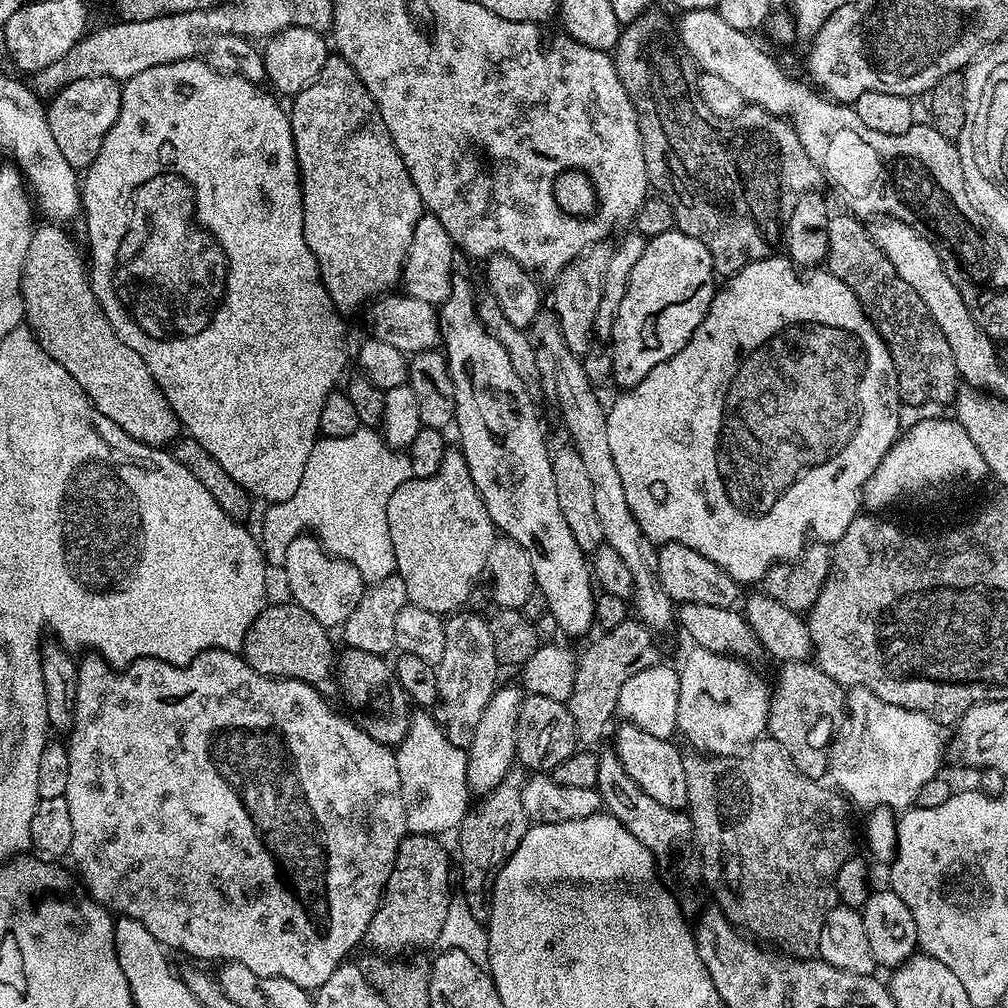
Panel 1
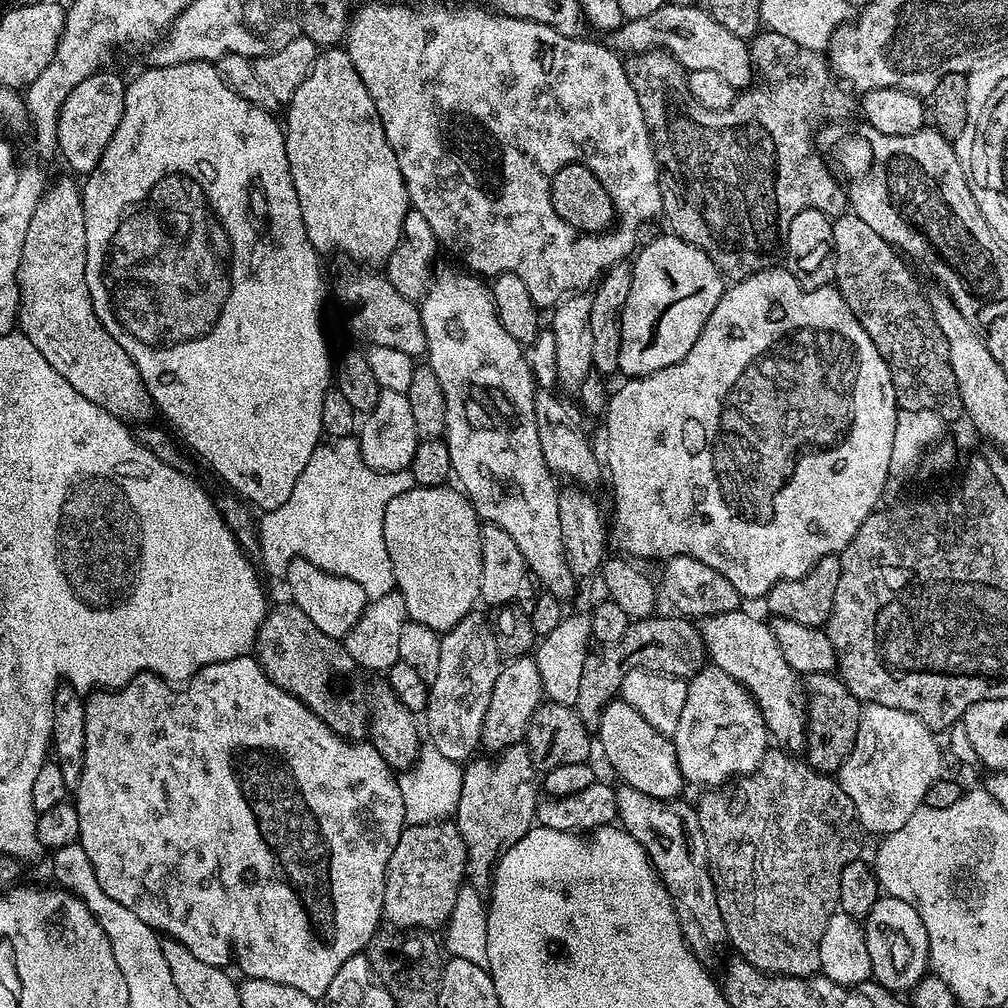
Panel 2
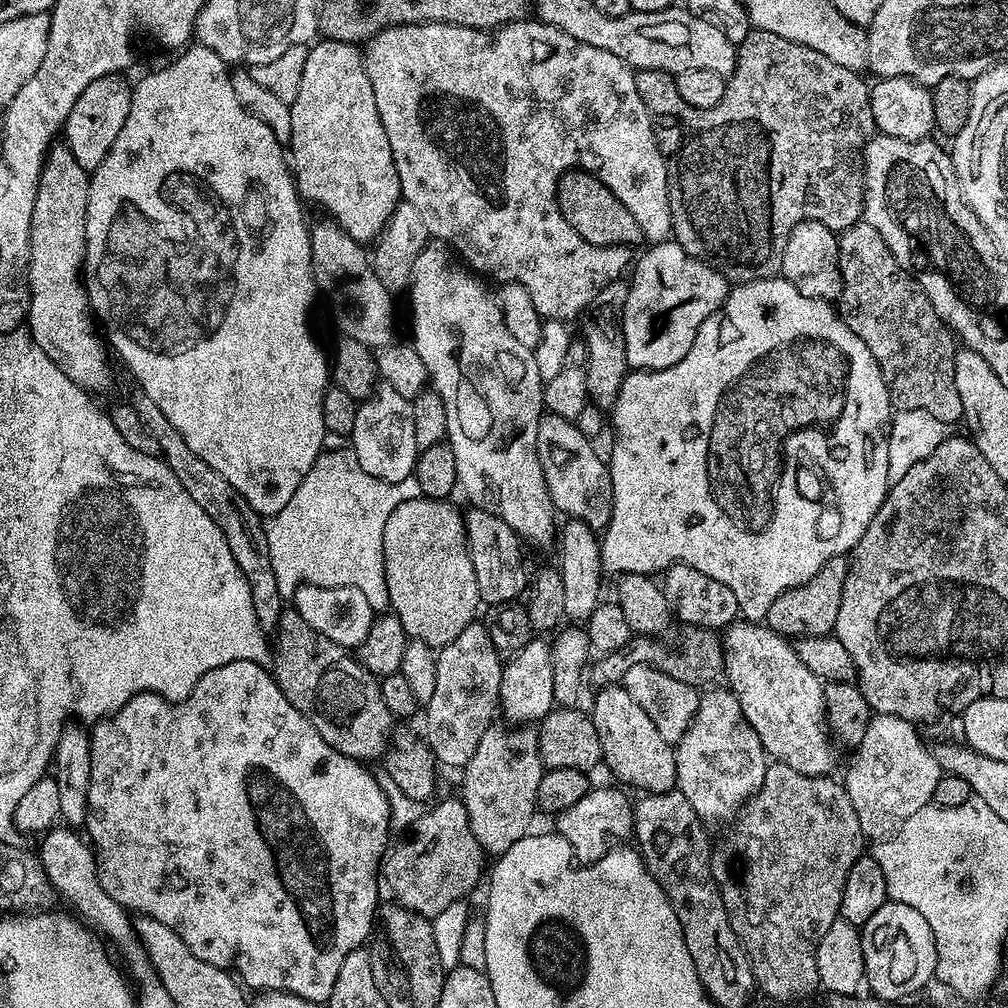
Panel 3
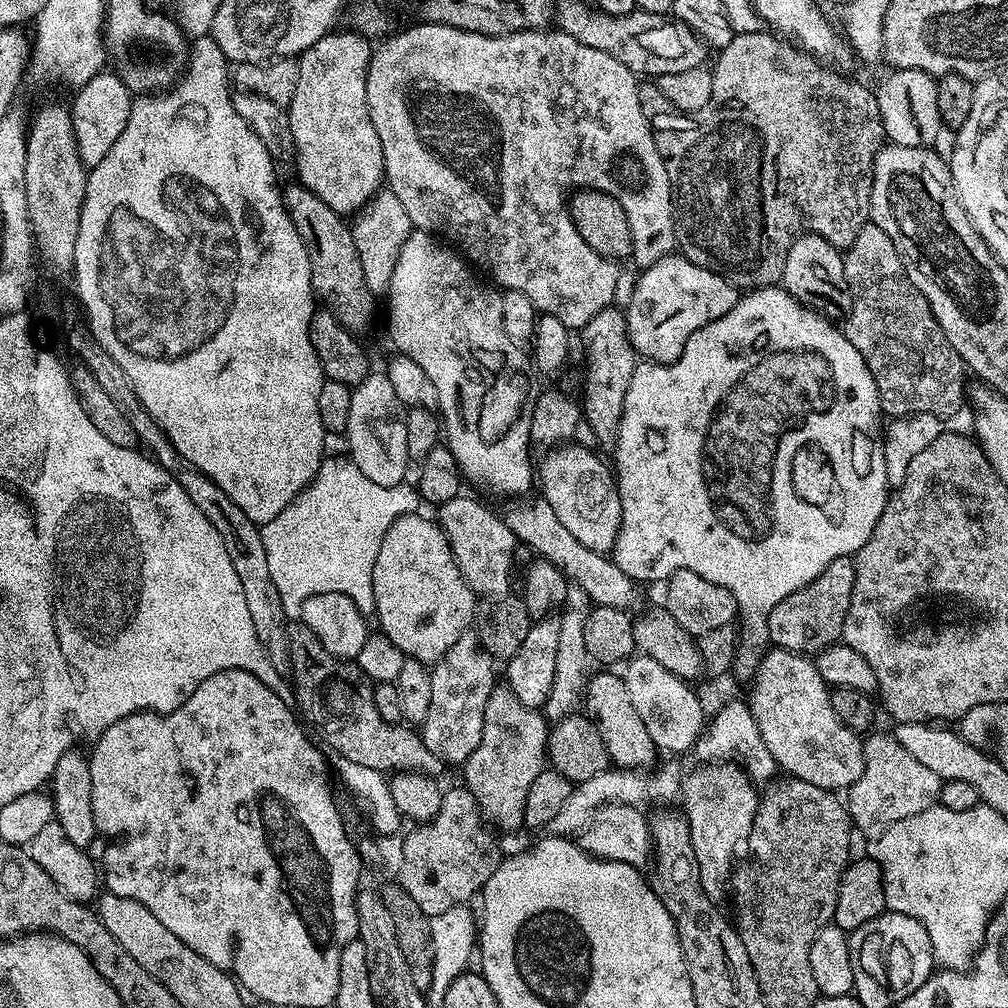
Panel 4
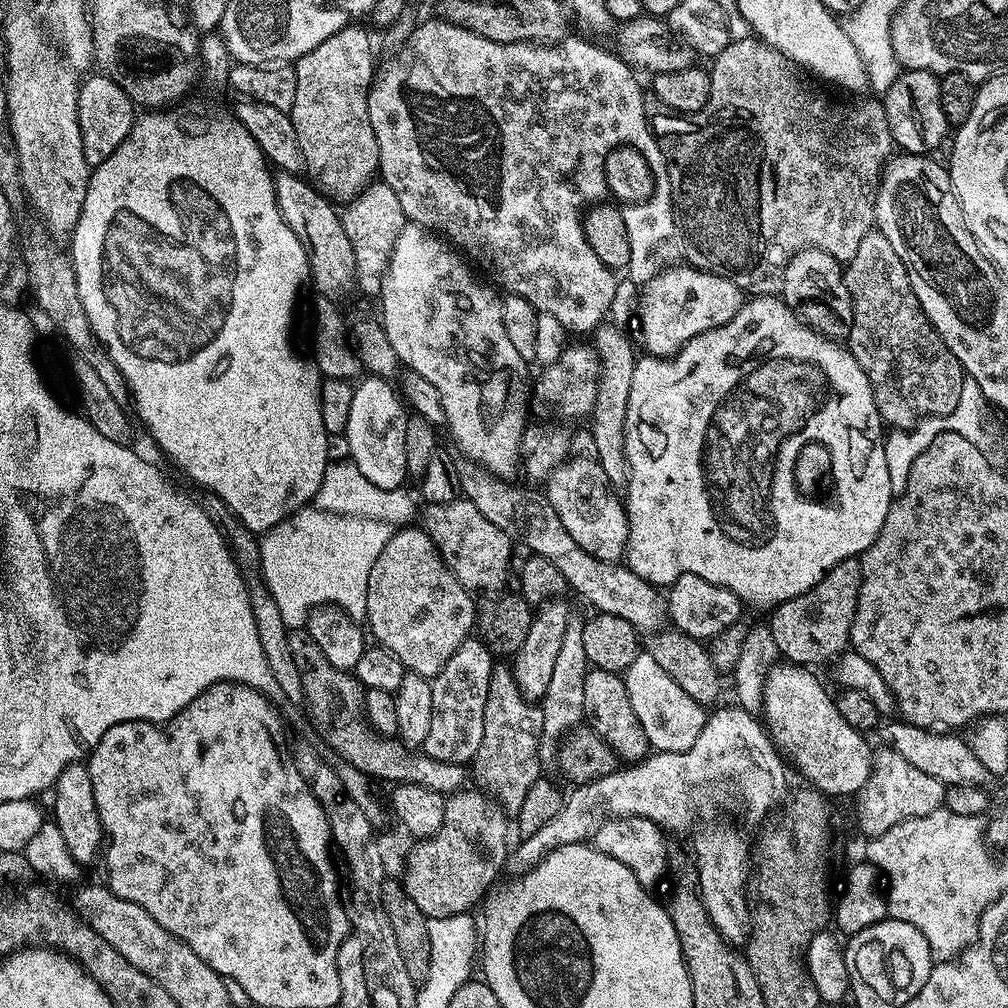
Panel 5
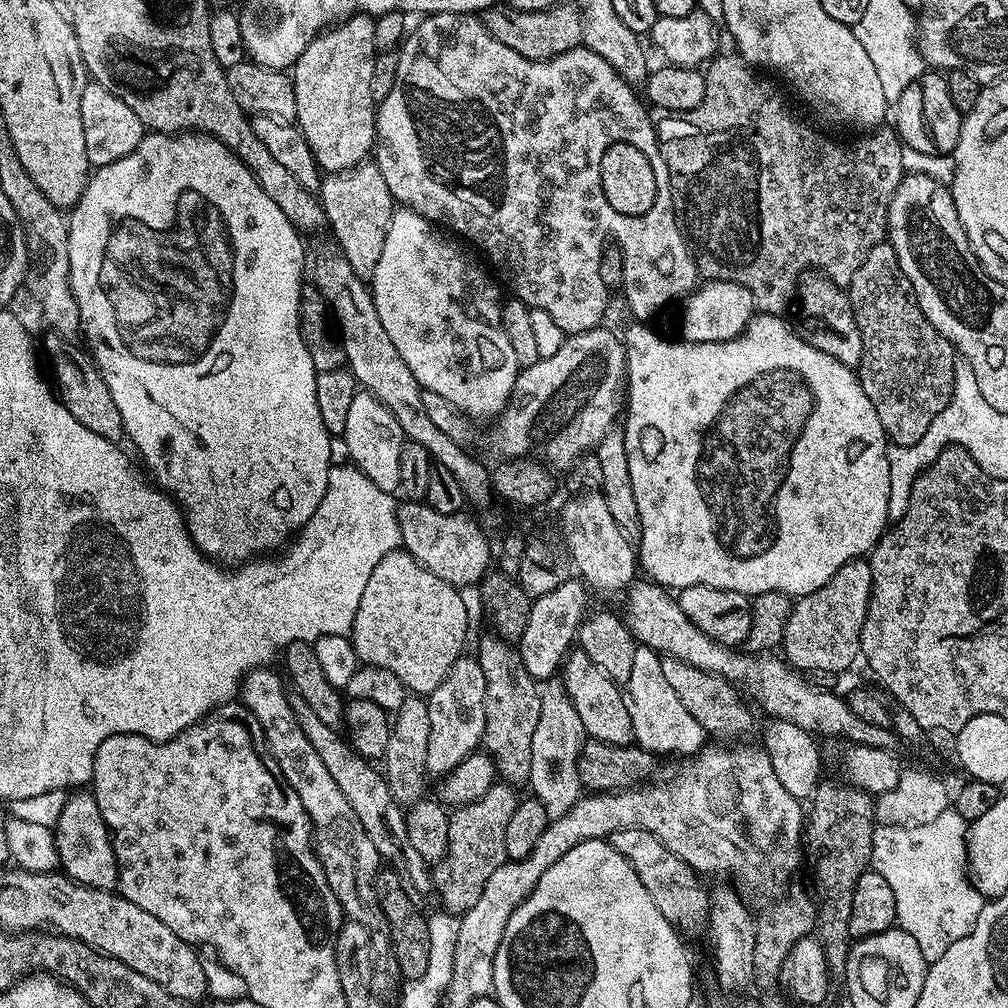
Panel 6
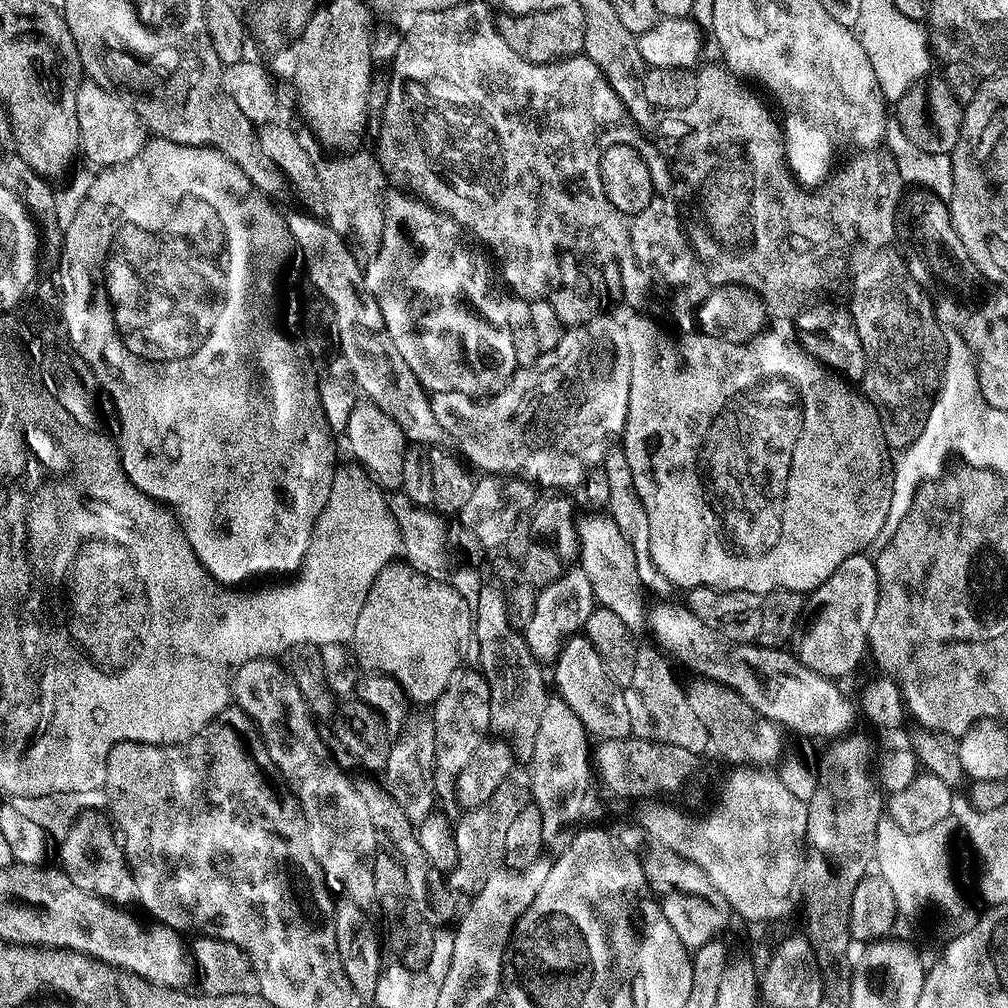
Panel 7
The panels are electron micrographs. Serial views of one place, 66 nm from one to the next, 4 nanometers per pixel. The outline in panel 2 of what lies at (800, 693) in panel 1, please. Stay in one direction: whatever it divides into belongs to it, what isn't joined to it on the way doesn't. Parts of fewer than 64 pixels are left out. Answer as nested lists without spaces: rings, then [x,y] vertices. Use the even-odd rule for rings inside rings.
[[[832,672],[810,673],[806,676],[806,753],[807,763],[818,772],[835,773],[852,753],[858,738],[858,722],[862,701]]]

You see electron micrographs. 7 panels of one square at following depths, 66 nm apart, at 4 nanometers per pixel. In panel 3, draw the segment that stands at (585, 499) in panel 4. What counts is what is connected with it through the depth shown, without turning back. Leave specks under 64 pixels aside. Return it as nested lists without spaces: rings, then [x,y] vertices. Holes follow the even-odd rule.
[[[544,414],[538,422],[538,438],[536,439],[536,453],[538,462],[542,466],[542,474],[546,478],[548,493],[552,499],[552,507],[557,513],[580,521],[595,530],[607,528],[612,513],[612,479],[608,473],[608,465],[605,457],[596,453],[595,443],[585,437],[581,430],[576,428],[575,423],[564,417]]]

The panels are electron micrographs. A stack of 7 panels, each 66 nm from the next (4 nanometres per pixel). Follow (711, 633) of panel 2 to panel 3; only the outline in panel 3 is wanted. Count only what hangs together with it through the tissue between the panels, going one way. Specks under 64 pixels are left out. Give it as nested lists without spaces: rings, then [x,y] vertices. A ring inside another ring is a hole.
[[[743,618],[737,619],[735,622],[729,624],[727,628],[723,629],[722,639],[724,647],[723,675],[725,677],[728,676],[727,687],[736,696],[737,702],[740,703],[743,723],[749,724],[753,728],[758,738],[761,739],[765,753],[775,763],[790,766],[790,770],[798,770],[798,774],[802,774],[803,776],[828,776],[832,774],[832,771],[836,768],[836,752],[832,749],[833,741],[830,739],[830,729],[824,715],[824,684],[822,680],[807,669],[802,660],[798,658],[795,647],[785,637],[778,635],[774,629],[765,626],[763,623],[749,622]]]

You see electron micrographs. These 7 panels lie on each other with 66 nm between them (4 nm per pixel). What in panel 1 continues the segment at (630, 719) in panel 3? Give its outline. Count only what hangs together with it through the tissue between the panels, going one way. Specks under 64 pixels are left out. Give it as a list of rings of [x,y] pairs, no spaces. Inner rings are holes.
[[[624,722],[616,732],[616,745],[614,751],[616,757],[622,762],[626,774],[638,782],[638,786],[658,806],[684,810],[688,807],[688,787],[686,786],[686,770],[684,769],[685,757],[680,757],[680,752],[675,748],[672,740],[654,738],[654,734],[646,734],[638,726]]]

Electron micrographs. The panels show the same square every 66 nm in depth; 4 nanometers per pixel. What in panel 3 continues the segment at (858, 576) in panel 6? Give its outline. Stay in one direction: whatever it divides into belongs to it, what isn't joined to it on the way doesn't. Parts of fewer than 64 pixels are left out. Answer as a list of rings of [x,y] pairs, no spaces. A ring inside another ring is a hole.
[[[847,555],[830,558],[830,562],[826,562],[826,566],[818,570],[818,574],[814,574],[814,578],[774,598],[774,603],[768,611],[767,627],[774,629],[778,635],[785,638],[809,640],[819,636],[833,635],[838,622],[838,610],[842,606],[842,586],[846,586],[849,563]]]

